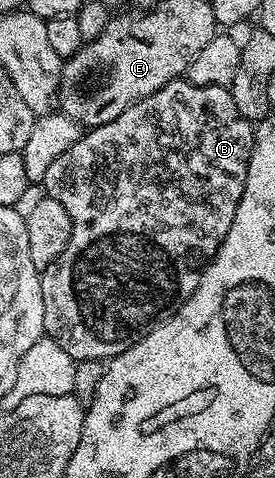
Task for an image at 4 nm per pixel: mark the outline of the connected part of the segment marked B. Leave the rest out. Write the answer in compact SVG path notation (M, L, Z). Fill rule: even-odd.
M177 78L170 81L166 86L159 88L154 94L150 94L146 98L134 102L126 110L122 110L122 114L118 114L118 118L114 118L114 122L106 122L97 128L87 129L81 135L80 140L74 142L74 146L70 146L70 150L62 150L62 154L58 154L58 158L54 158L54 162L50 162L50 166L46 166L46 174L44 175L42 183L47 192L47 199L53 200L54 202L62 202L66 214L70 214L70 218L72 219L72 233L70 234L70 242L66 242L66 250L62 250L62 254L58 254L58 258L54 258L54 262L50 262L50 266L46 266L46 270L40 273L44 330L51 340L58 342L58 346L62 346L62 350L66 350L66 354L70 354L72 360L107 361L113 356L122 354L127 348L134 346L134 342L141 340L147 332L154 330L162 322L166 322L166 318L174 315L190 298L190 294L194 294L194 290L198 290L198 282L202 278L204 267L215 258L217 250L222 246L222 242L230 230L230 222L234 222L234 214L238 210L238 202L242 198L242 190L246 186L246 174L248 173L248 163L250 162L250 154L252 153L253 135L253 121L242 118L242 114L238 114L238 106L234 106L234 98L228 88L223 88L222 86L194 86L186 78Z

